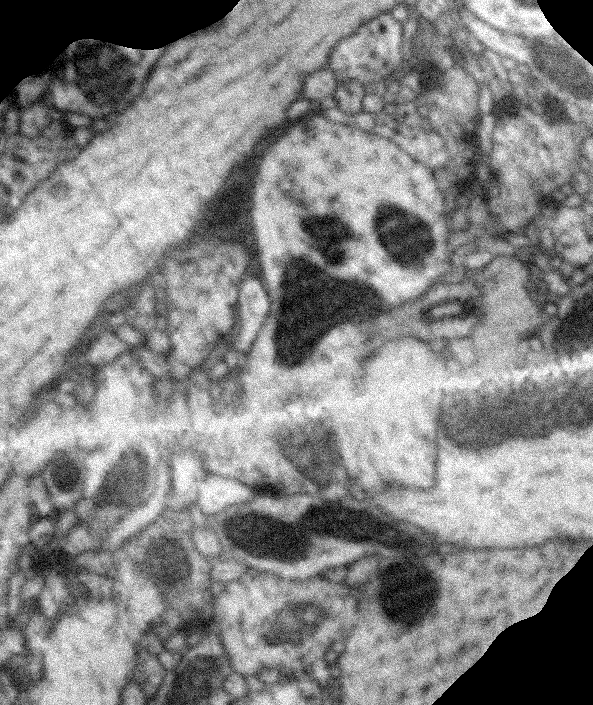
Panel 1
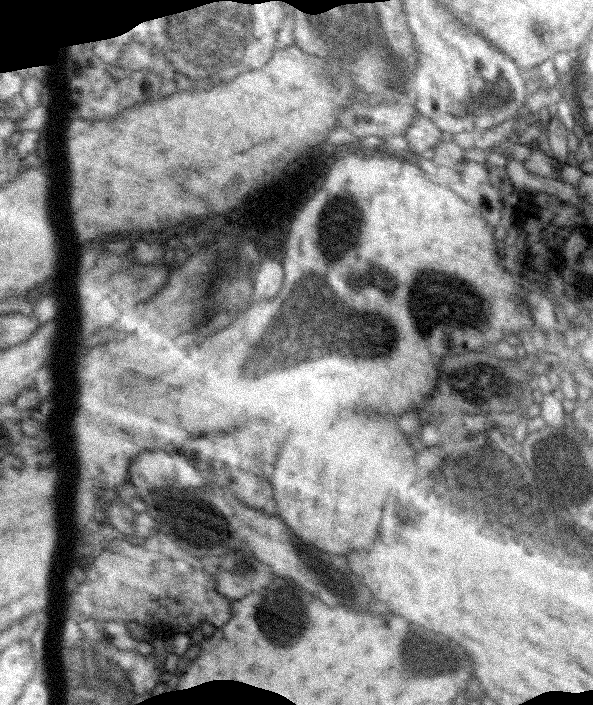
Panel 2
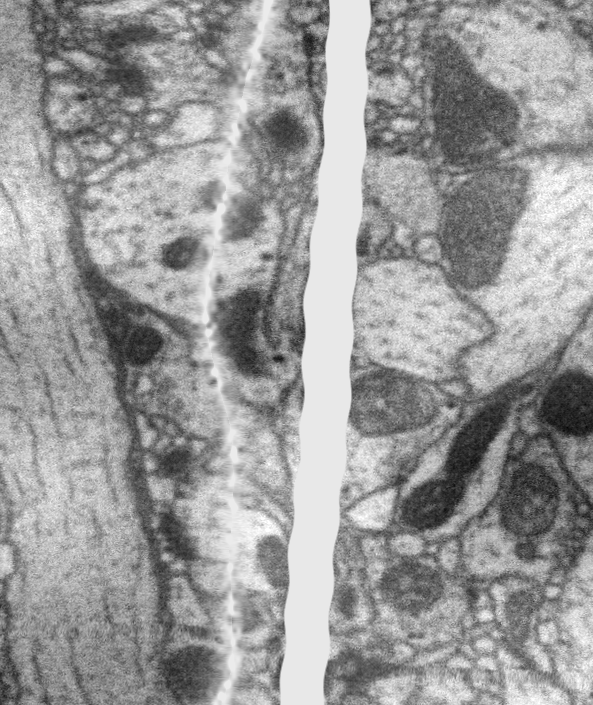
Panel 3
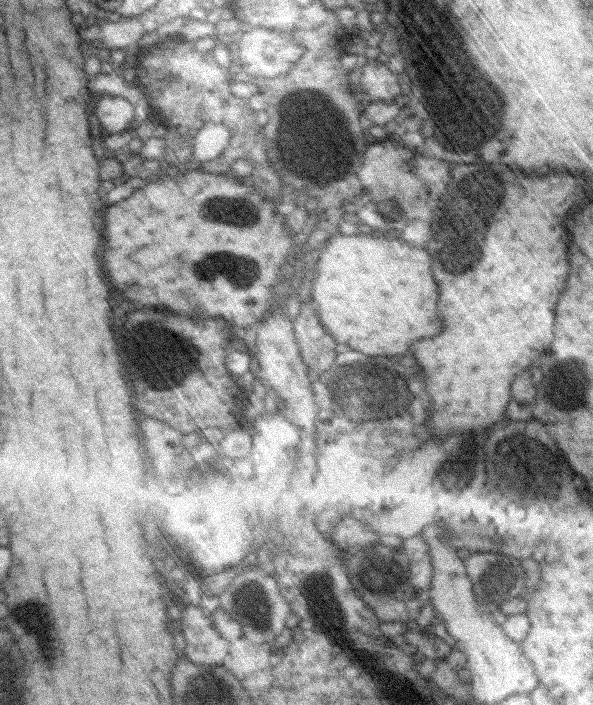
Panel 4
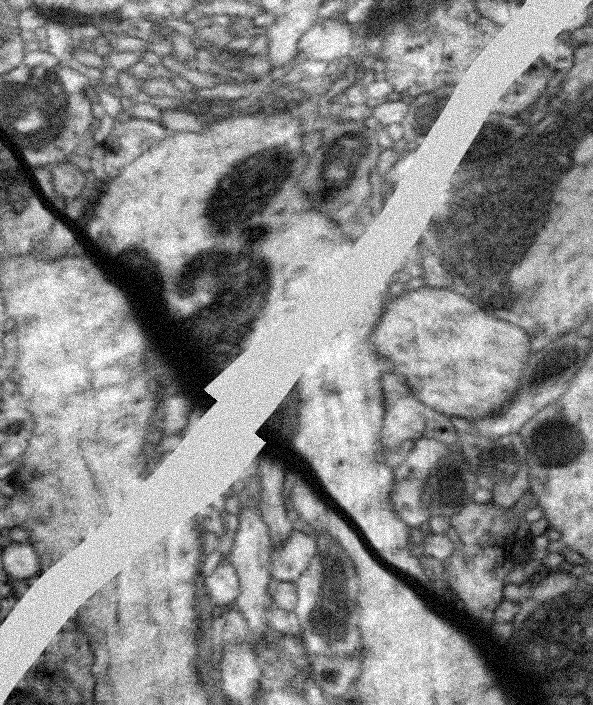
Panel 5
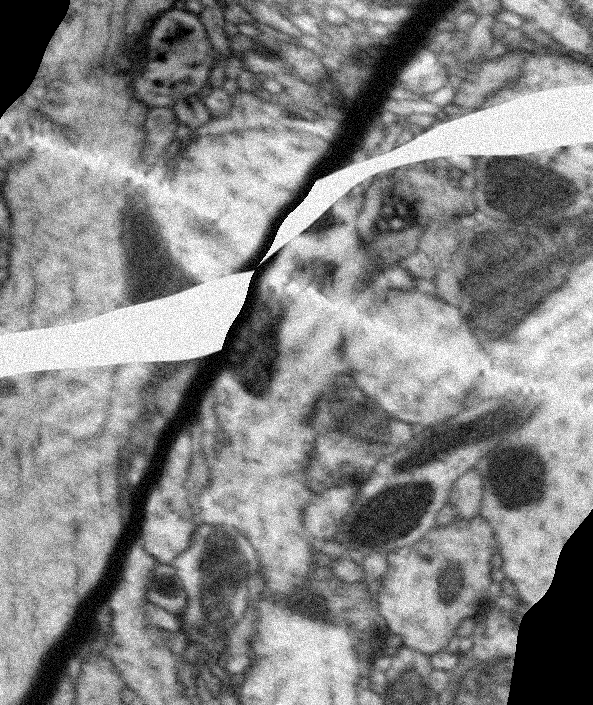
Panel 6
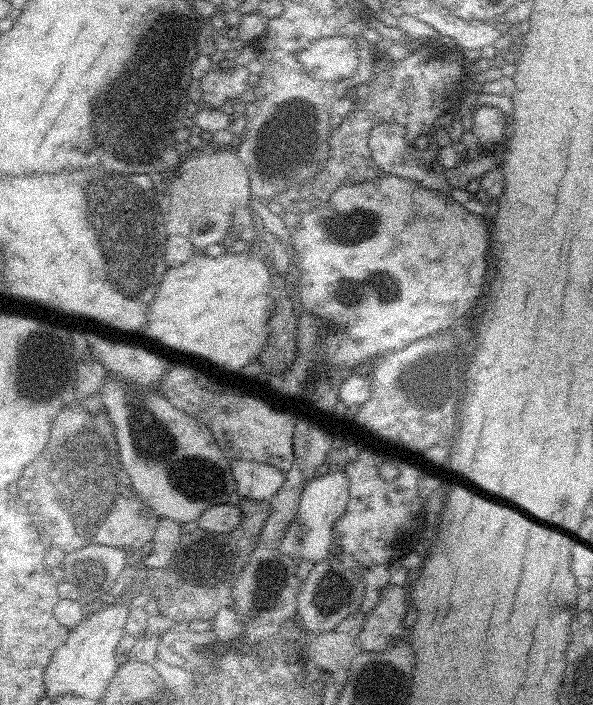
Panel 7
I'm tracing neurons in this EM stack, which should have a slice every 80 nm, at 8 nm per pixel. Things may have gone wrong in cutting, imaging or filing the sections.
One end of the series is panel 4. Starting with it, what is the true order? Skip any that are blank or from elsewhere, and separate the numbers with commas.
4, 7, 3, 1, 6, 2, 5

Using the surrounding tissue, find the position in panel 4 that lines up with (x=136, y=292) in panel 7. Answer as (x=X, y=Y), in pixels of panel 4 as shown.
(x=458, y=270)

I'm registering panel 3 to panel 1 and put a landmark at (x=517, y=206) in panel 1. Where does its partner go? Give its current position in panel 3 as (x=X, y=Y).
(x=291, y=108)

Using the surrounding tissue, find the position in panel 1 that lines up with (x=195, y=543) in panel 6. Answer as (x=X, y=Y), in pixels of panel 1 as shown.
(x=114, y=453)

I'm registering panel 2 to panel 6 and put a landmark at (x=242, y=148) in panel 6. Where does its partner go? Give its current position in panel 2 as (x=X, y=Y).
(x=423, y=192)

